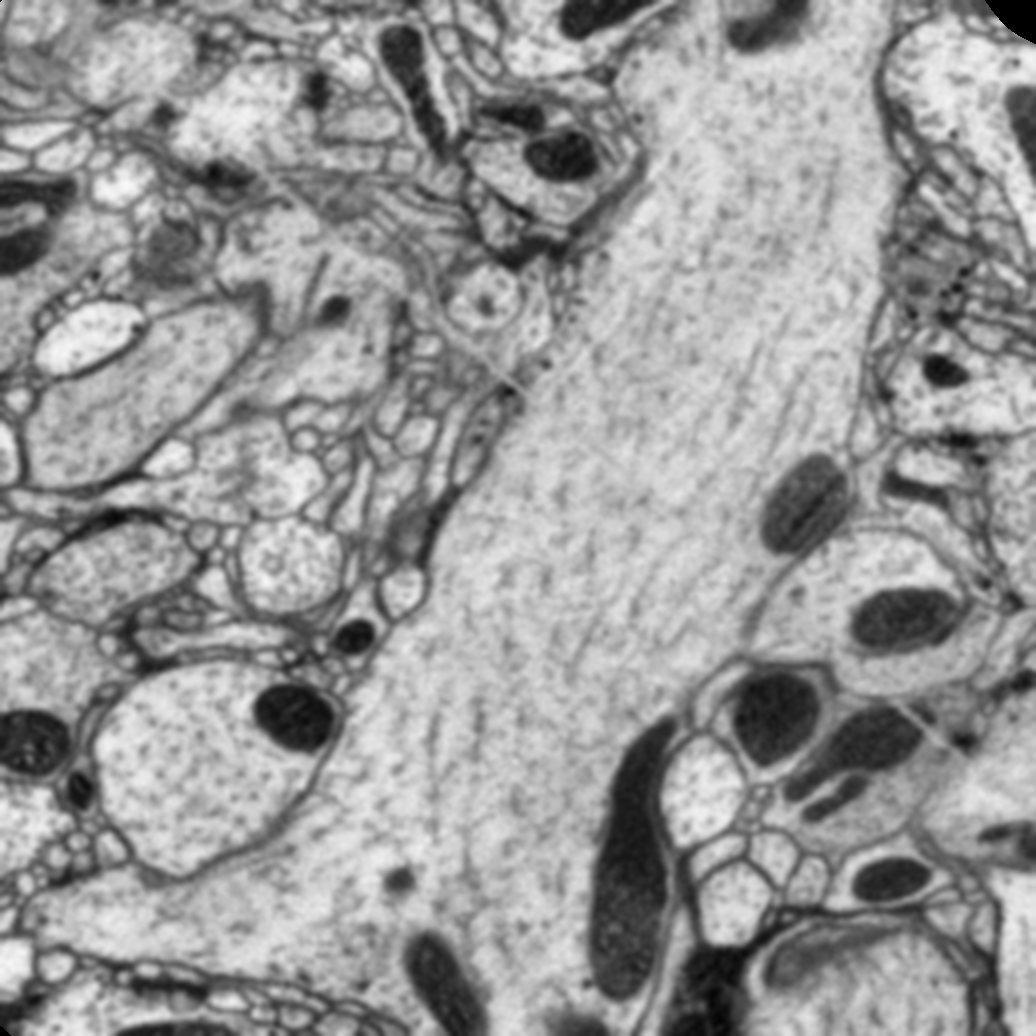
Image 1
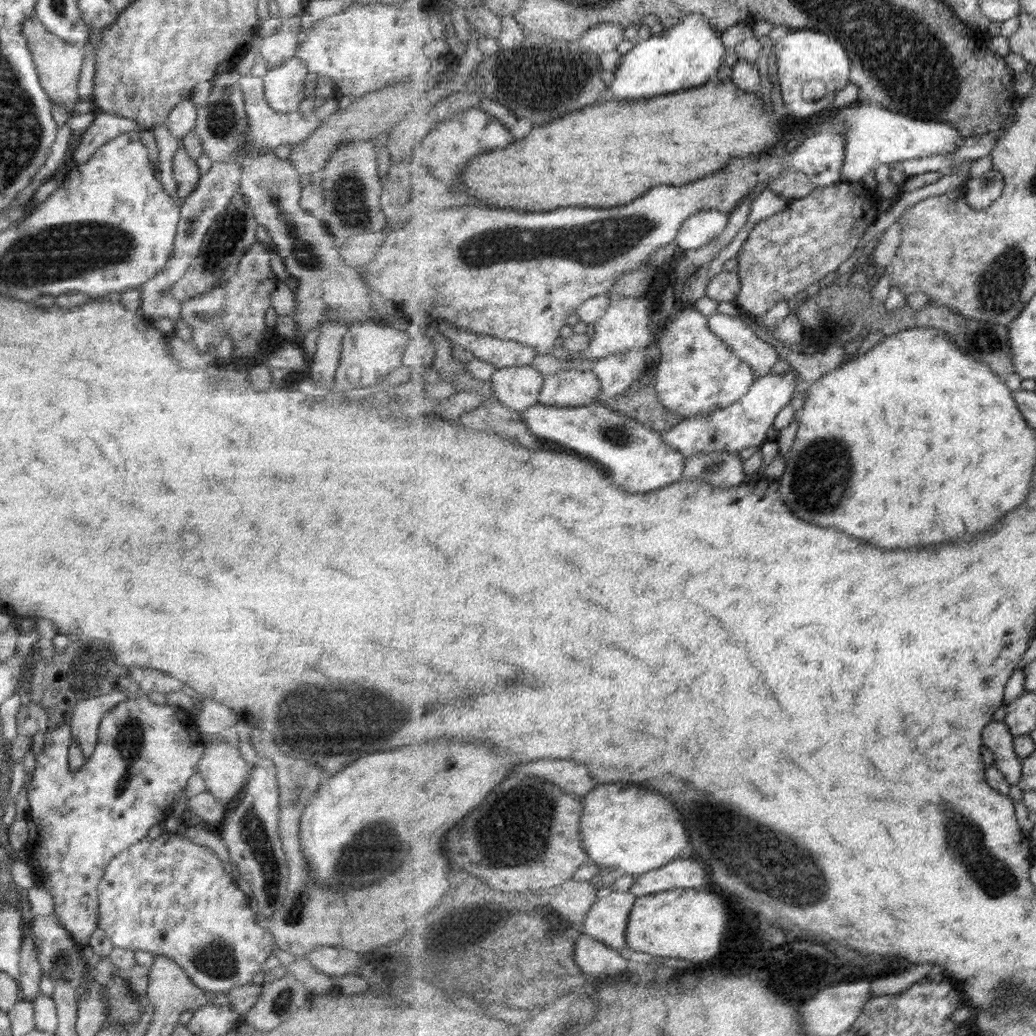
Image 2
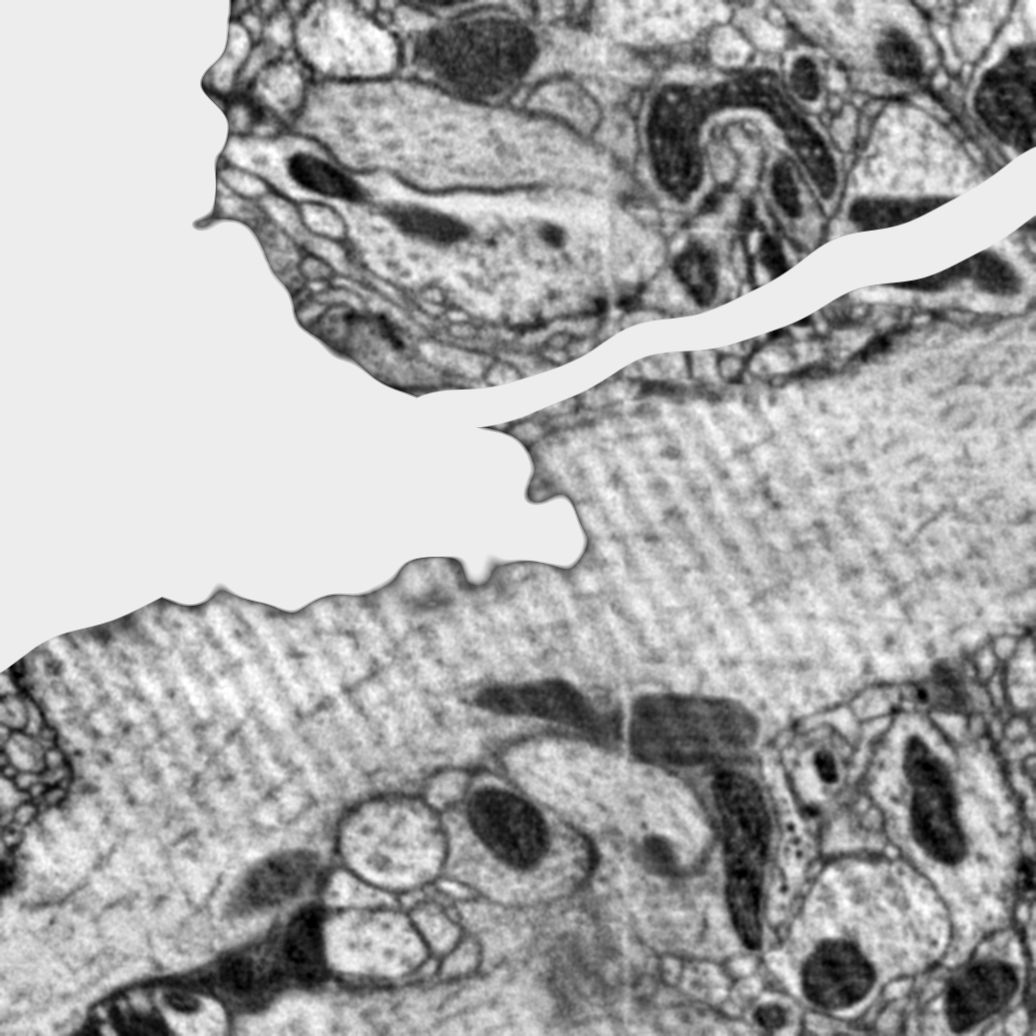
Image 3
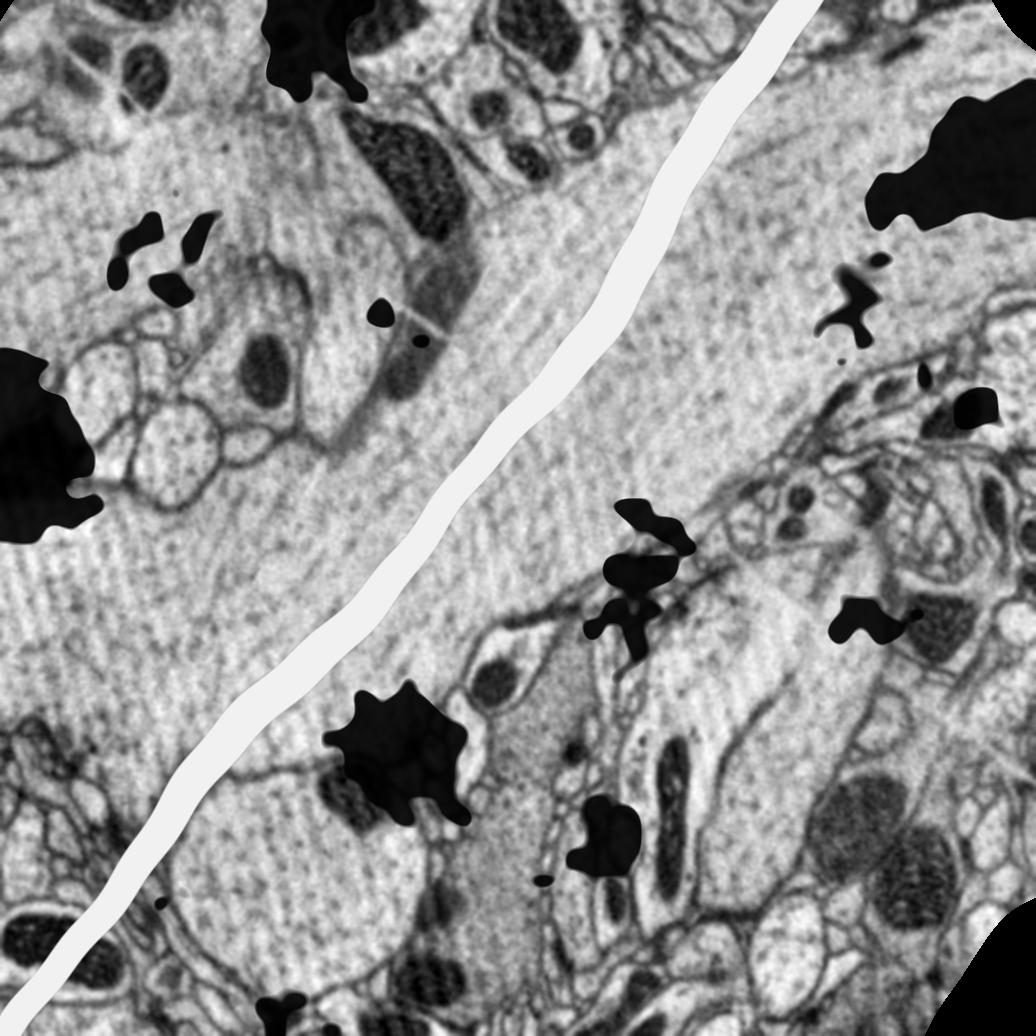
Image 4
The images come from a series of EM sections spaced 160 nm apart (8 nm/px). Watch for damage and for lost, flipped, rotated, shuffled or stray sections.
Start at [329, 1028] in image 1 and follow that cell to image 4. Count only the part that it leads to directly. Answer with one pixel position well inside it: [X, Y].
[38, 787]

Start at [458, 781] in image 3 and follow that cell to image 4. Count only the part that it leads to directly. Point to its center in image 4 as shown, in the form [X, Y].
[239, 445]

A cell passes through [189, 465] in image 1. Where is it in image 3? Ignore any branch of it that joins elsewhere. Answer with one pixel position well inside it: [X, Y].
[322, 220]

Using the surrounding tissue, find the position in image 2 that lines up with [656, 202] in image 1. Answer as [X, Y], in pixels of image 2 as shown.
[186, 422]

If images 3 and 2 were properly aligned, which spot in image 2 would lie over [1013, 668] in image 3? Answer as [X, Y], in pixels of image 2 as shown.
[30, 648]

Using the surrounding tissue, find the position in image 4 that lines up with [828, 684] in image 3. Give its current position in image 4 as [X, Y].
[569, 179]

